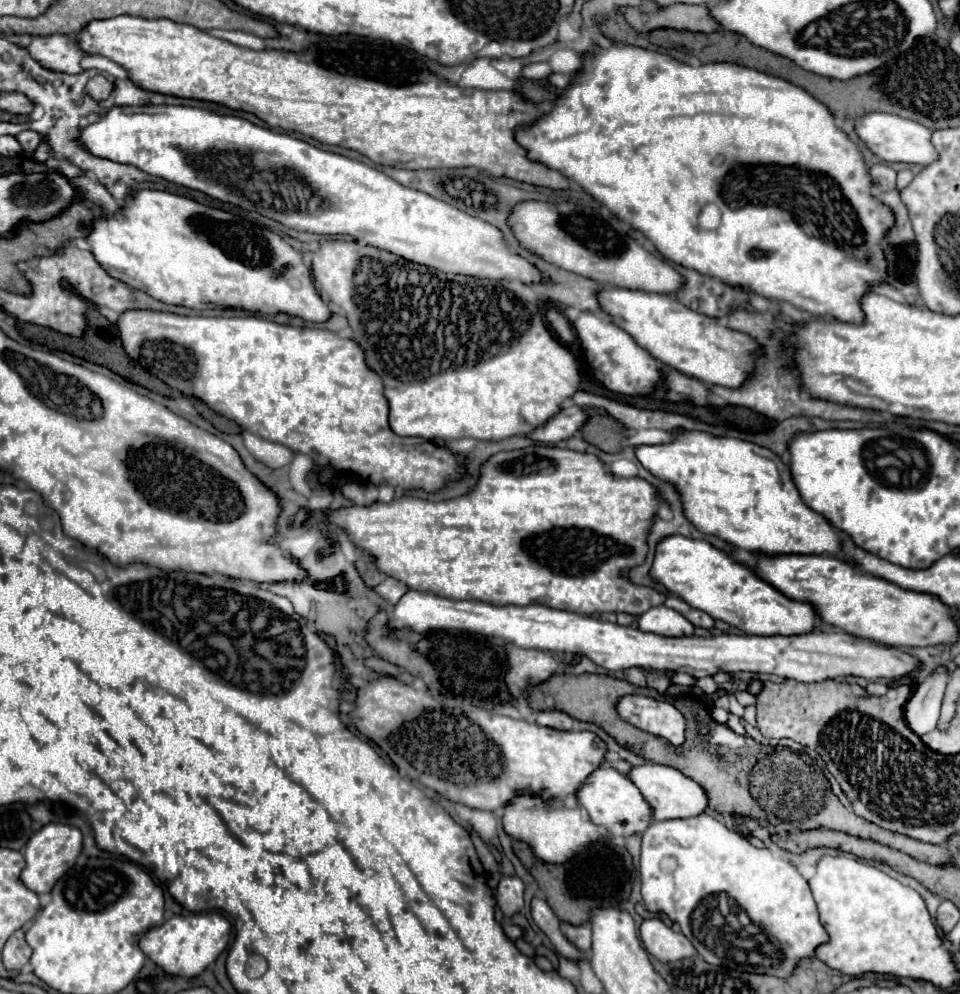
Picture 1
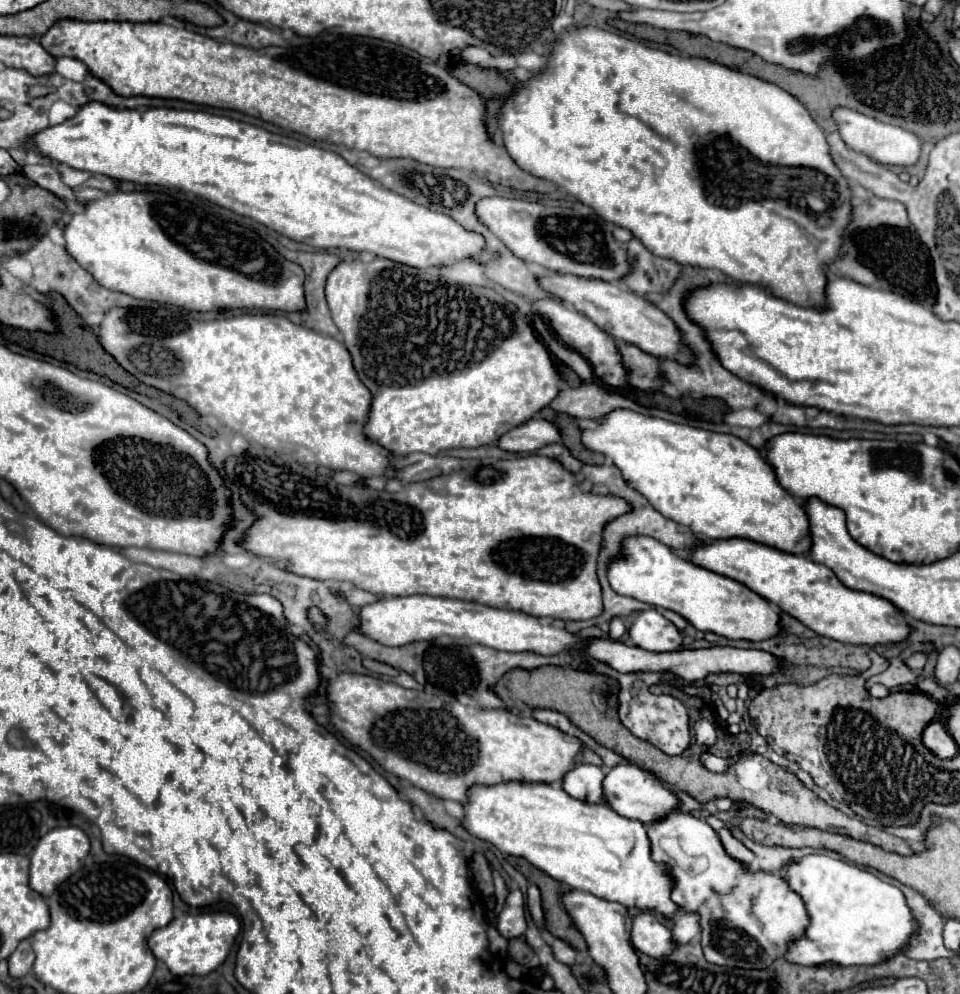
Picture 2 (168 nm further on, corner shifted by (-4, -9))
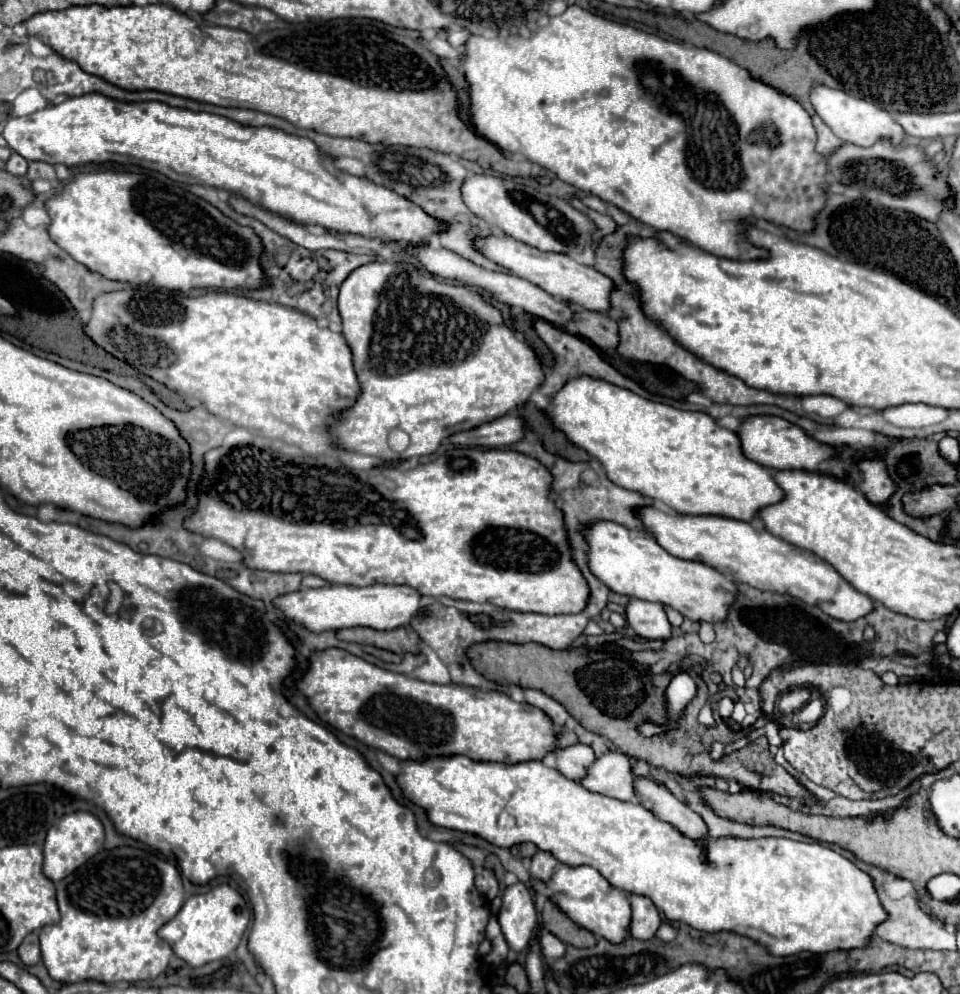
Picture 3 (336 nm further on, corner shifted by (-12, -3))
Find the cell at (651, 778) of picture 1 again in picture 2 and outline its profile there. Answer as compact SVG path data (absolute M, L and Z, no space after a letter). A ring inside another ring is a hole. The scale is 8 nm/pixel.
M616 764L612 766L604 780L602 780L602 790L604 790L604 800L606 804L618 812L620 816L640 820L642 824L648 824L648 820L658 820L664 816L664 812L676 808L676 796L650 772L634 766L634 764Z

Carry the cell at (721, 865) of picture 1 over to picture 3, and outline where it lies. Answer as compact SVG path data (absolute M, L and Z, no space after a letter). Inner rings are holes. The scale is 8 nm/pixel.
M636 778L634 788L636 788L638 802L646 810L650 810L656 818L670 822L686 838L692 838L698 844L706 844L708 826L688 804L680 802L666 788L658 786L656 782L646 780L646 778Z

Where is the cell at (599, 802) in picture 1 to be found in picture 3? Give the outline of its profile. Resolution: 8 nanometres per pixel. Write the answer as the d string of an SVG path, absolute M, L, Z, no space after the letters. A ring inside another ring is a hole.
M576 744L576 746L568 746L568 748L558 748L556 752L556 762L558 762L558 770L570 778L580 782L586 774L586 770L592 766L592 762L596 762L594 750L586 744Z

